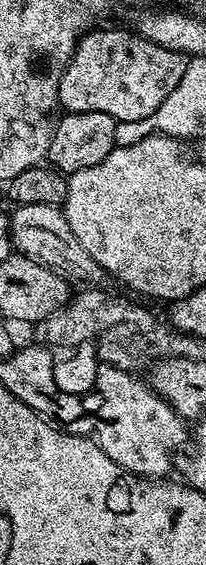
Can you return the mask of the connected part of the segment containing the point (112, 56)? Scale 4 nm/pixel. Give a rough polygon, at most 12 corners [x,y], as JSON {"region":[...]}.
{"region":[[91,29],[58,89],[66,112],[144,120],[187,55],[137,32]]}

